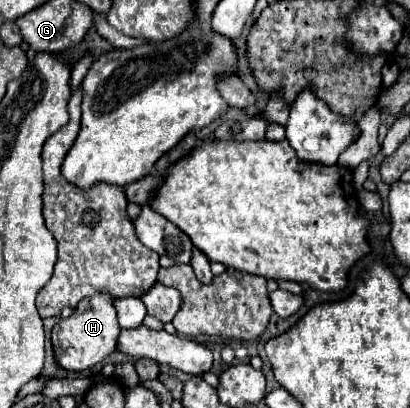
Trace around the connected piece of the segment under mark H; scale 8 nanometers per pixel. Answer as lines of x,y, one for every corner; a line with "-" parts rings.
96,293
92,297
86,297
78,303
76,311
68,317
62,319
58,325
54,325
52,329
52,347
54,347
54,359
58,363
58,367
94,367
100,361
104,361
110,353
114,353
116,347
116,339
120,335
120,325
118,325
118,317
116,317
116,309
112,305
112,297
108,293

